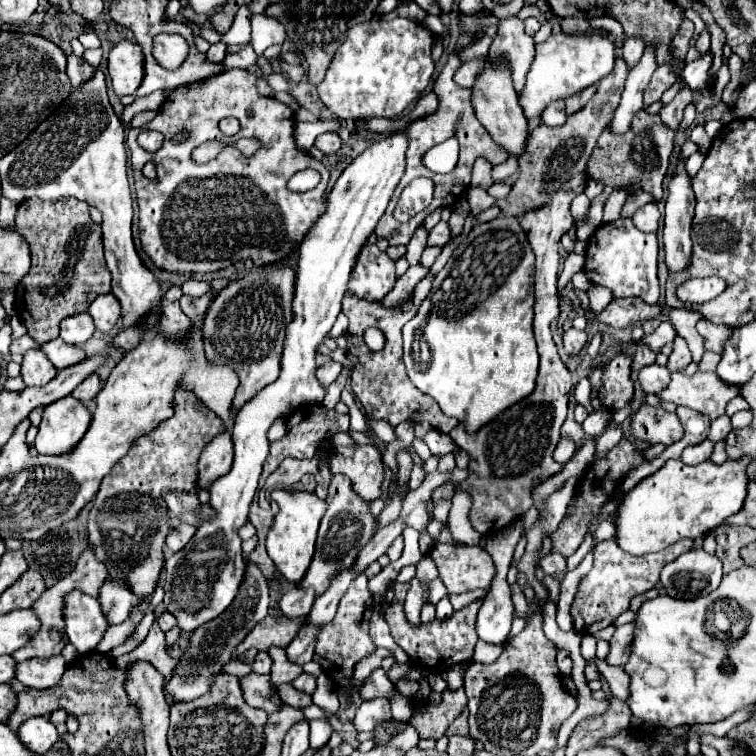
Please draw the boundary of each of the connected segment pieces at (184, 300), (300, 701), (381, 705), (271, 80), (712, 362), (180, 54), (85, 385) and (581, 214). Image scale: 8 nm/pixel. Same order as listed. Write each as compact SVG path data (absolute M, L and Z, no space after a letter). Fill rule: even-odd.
M207 293L207 295L197 297L197 299L195 297L181 297L181 309L191 321L197 321L205 315L205 311L211 303L211 297L213 297L213 293Z
M293 685L277 687L277 695L279 695L279 699L283 699L283 703L287 703L287 705L291 705L291 707L303 709L303 707L311 705L311 697L305 695L305 693L301 693L301 691L297 691Z
M383 697L369 699L369 701L363 701L357 707L357 715L353 719L353 727L355 727L357 733L359 731L373 731L375 725L381 719L391 719L391 705L389 705L389 701L383 699Z
M273 73L269 76L265 76L264 79L268 82L268 84L275 92L288 92L289 90L289 84L282 74Z
M705 351L705 355L703 355L703 359L701 359L701 363L699 363L699 369L701 369L701 371L715 371L715 367L717 367L717 363L719 363L719 359L721 359L721 355L717 355L717 353L709 353L709 351Z
M161 33L153 41L153 55L159 65L167 67L167 63L183 63L187 59L189 45L181 35Z
M93 373L71 395L75 399L79 399L79 401L89 401L89 399L93 399L99 393L99 389L101 389L101 379L97 377L97 373Z
M582 193L577 195L571 202L570 210L575 222L585 219L586 213L591 205L591 200Z

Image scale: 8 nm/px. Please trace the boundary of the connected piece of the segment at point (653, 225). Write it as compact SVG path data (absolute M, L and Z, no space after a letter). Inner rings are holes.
M647 203L641 209L637 209L631 219L633 219L635 227L641 229L641 231L645 231L645 233L657 231L657 225L659 225L659 209L657 209L655 203Z

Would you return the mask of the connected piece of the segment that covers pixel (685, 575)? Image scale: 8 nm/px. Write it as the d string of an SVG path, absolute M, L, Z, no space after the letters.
M691 549L661 569L661 585L675 599L707 595L719 587L721 577L721 561L703 549Z

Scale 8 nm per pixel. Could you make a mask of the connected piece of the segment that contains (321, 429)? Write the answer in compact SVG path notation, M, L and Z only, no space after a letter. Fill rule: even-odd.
M323 405L299 407L299 409L295 409L285 421L287 421L287 429L289 429L289 431L287 431L287 435L285 435L283 439L271 443L271 453L269 453L269 459L265 461L265 467L263 467L259 485L263 485L263 479L269 477L285 457L313 459L313 455L317 453L319 445L321 445L323 441L327 441L327 437L331 439L335 433L349 429L349 415L341 415L341 413L337 413L335 409L325 409ZM327 431L329 431L329 435L327 435Z

